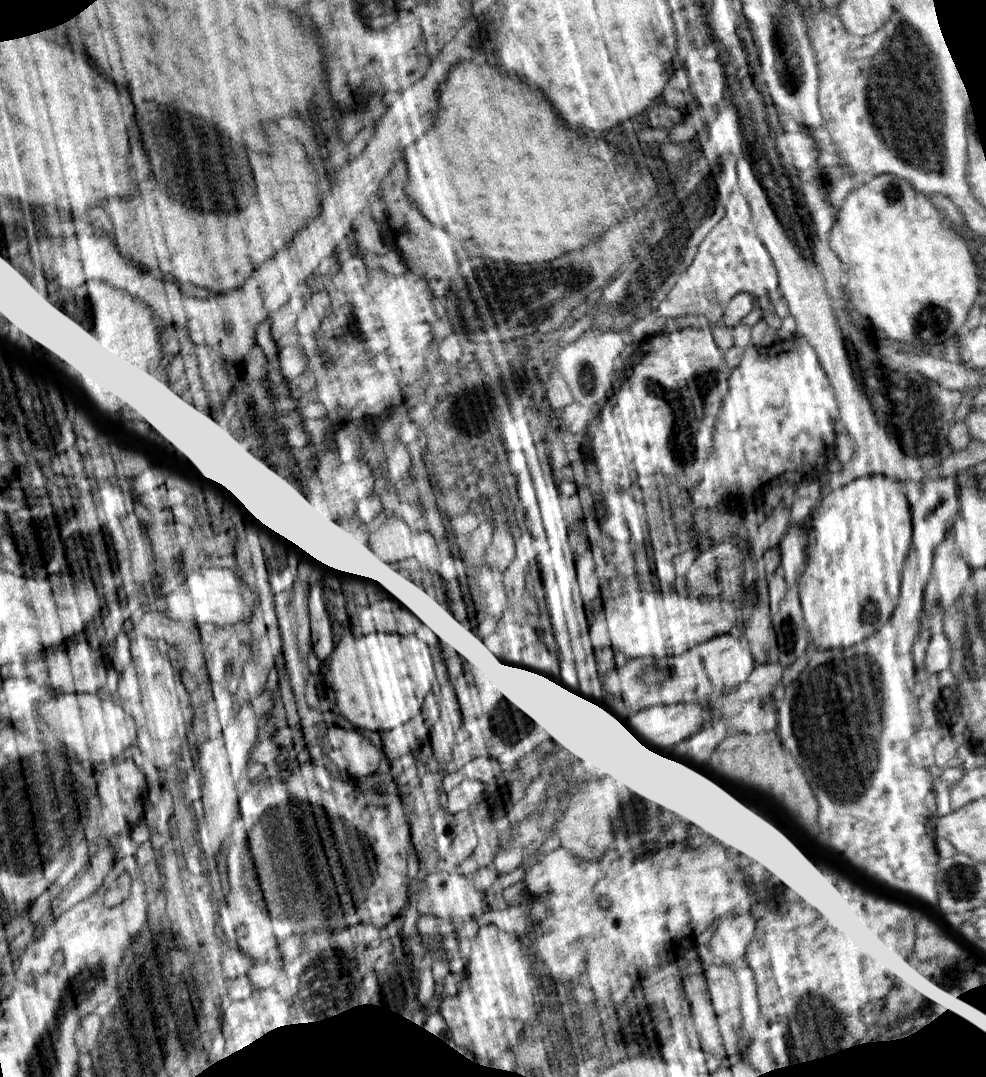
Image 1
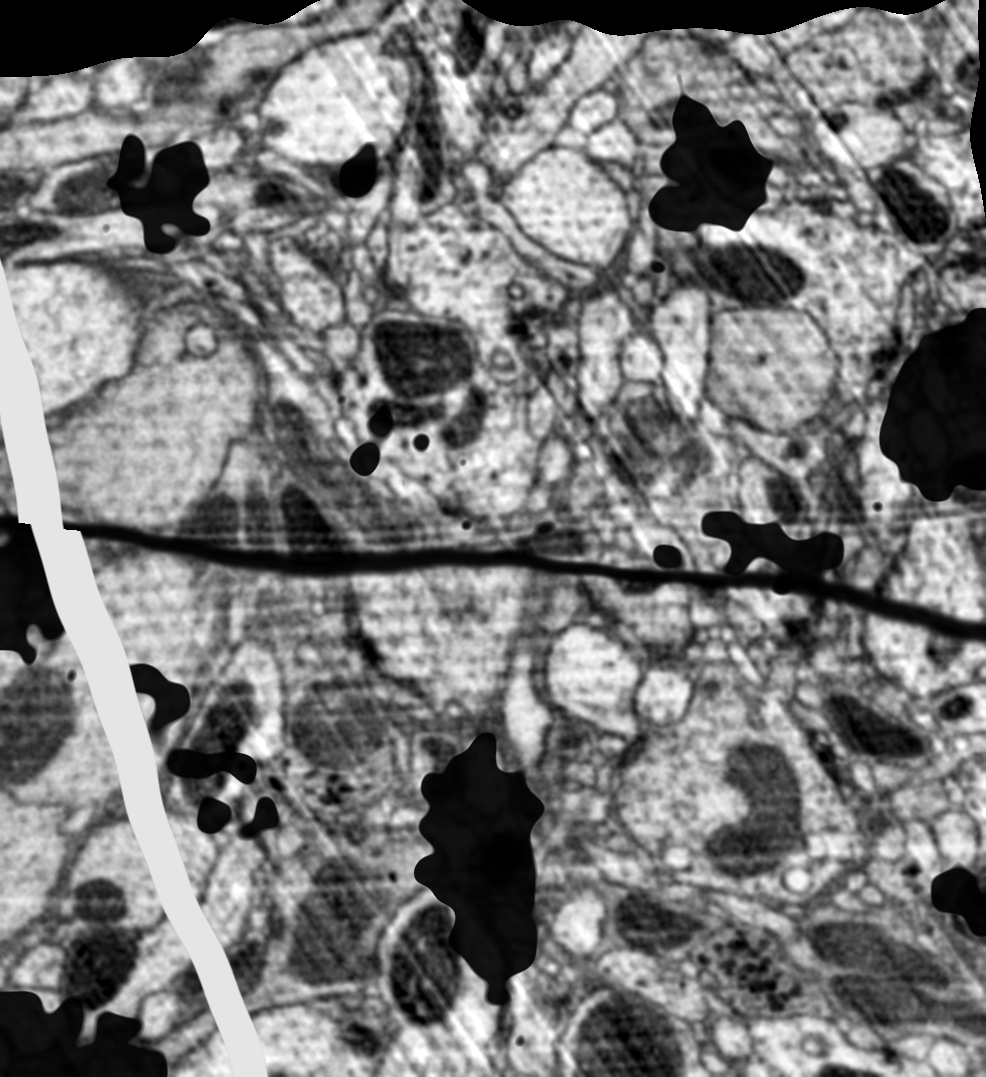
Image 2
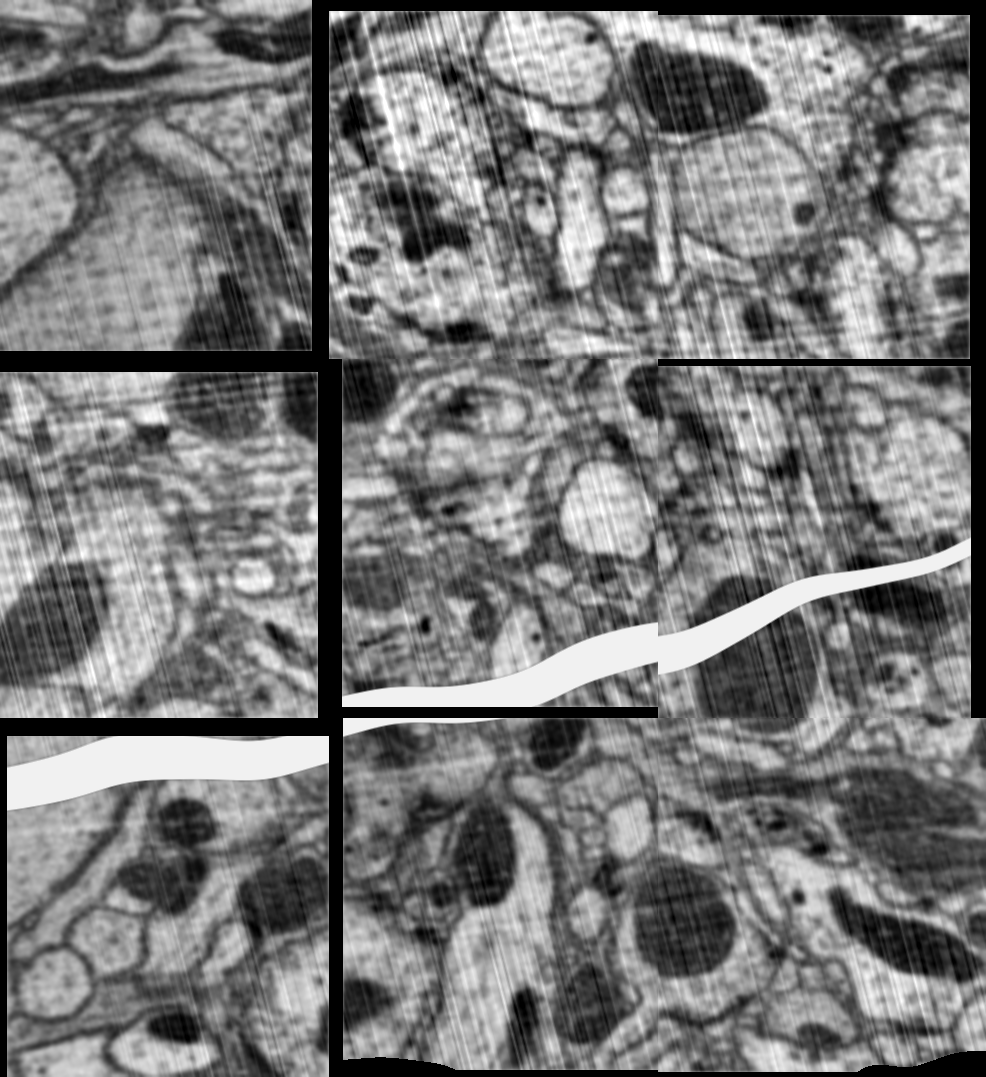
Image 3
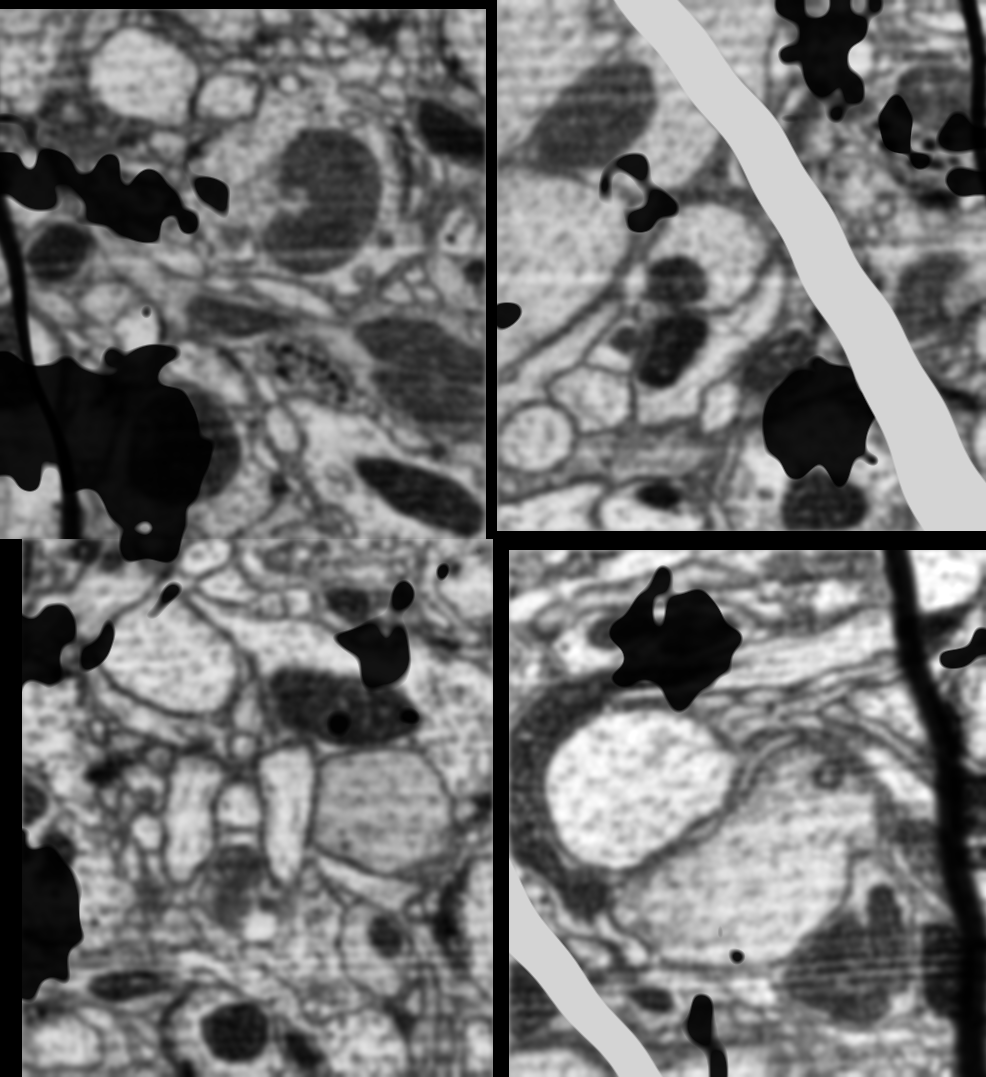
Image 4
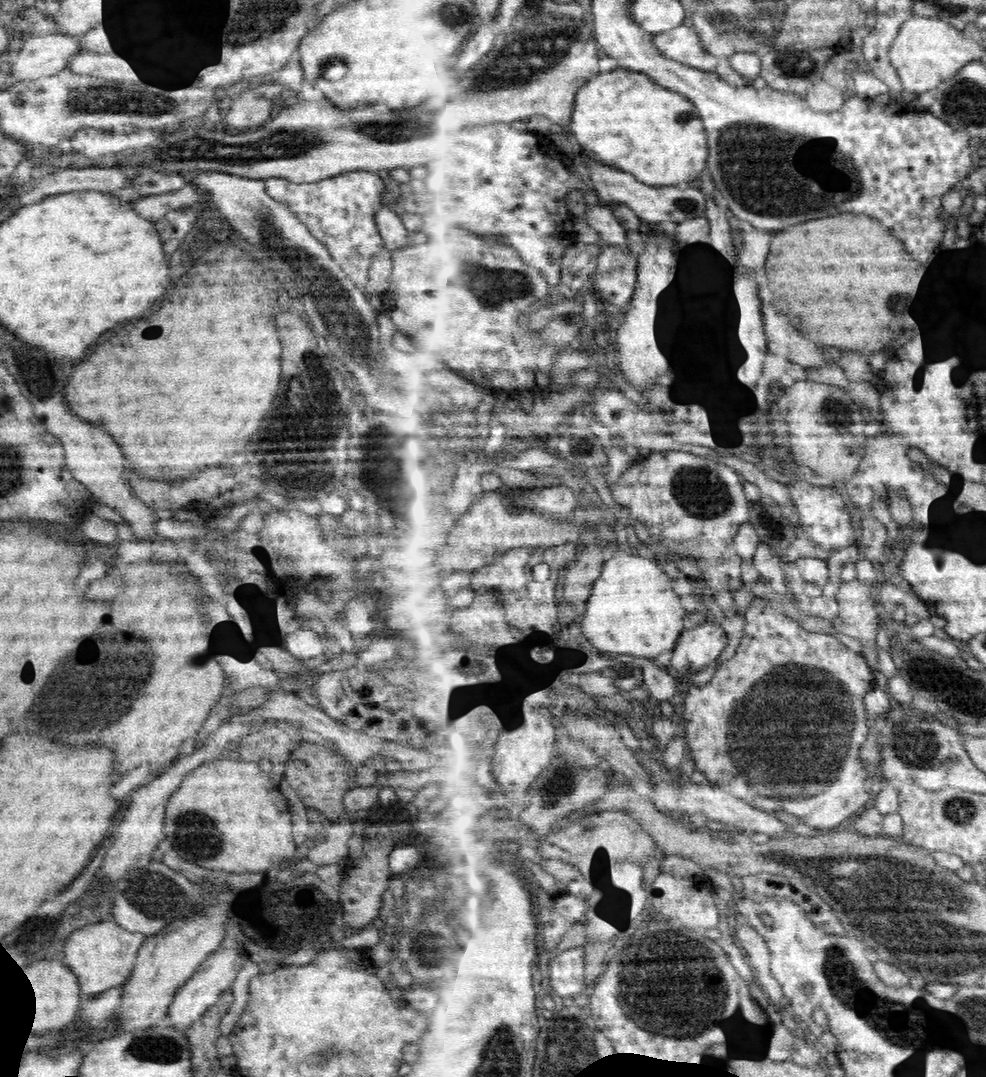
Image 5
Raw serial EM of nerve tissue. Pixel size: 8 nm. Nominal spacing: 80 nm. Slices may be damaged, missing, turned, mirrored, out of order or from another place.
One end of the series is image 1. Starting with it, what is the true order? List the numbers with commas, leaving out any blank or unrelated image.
1, 5, 3, 4, 2

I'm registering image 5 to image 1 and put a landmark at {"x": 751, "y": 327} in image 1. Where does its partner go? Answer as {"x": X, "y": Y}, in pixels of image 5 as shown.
{"x": 404, "y": 212}

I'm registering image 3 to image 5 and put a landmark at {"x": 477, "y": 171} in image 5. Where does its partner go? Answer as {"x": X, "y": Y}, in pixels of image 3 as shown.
{"x": 393, "y": 122}

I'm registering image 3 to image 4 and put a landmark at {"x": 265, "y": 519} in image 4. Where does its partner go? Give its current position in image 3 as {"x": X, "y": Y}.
{"x": 767, "y": 983}

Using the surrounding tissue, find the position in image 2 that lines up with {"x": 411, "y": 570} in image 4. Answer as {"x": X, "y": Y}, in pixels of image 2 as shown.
{"x": 790, "y": 126}

